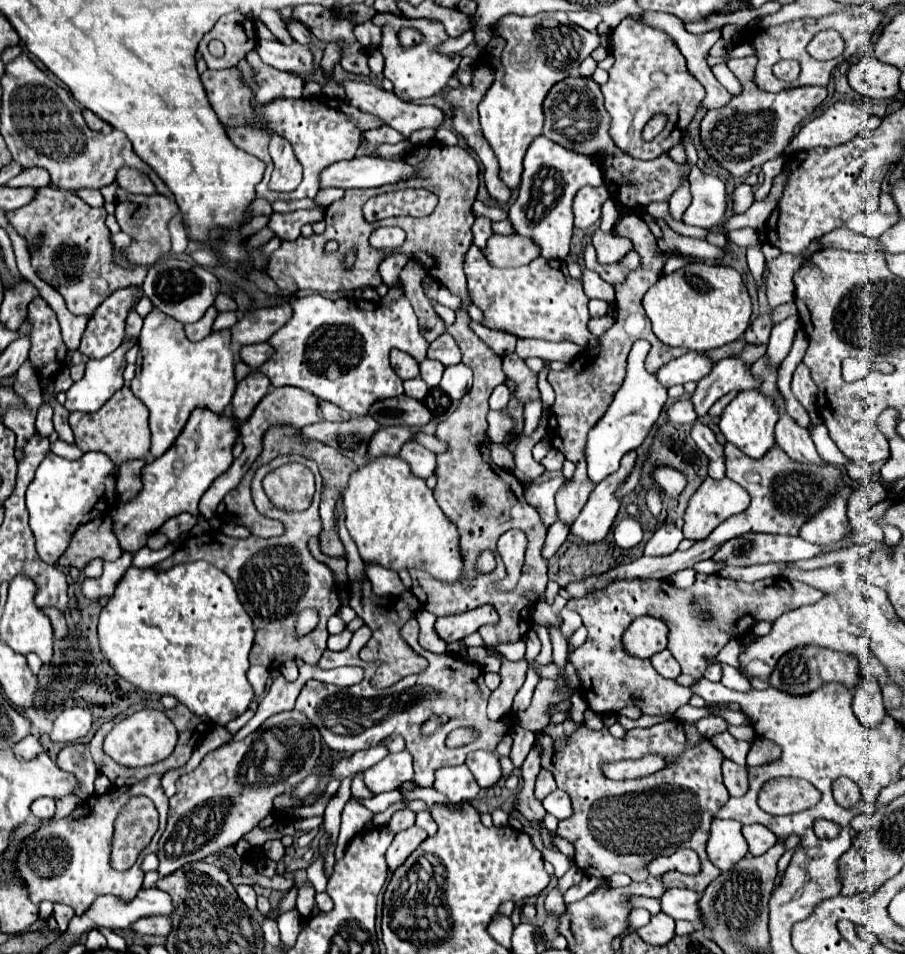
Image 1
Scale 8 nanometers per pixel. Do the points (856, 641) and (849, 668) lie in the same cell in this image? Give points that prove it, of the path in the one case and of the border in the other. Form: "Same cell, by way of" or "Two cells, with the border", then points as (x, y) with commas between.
Two cells, with the border (770, 677), (778, 660), (785, 653), (802, 646), (821, 646), (833, 651), (844, 651), (845, 653), (856, 655), (858, 657), (861, 679)

